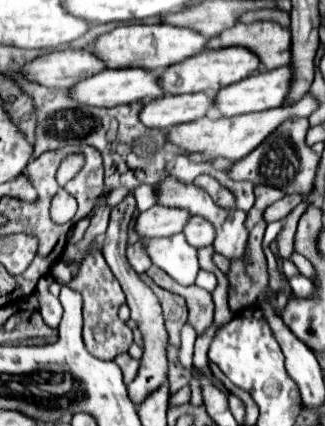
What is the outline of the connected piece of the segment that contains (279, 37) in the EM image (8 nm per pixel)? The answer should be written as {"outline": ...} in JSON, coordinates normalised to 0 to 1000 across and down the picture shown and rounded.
{"outline":[[[837,47],[732,56],[732,66],[708,66],[708,75],[683,75],[683,85],[646,94],[646,113],[695,103],[757,103],[757,113],[782,113],[782,122],[806,131],[806,150],[825,164],[880,155],[898,141],[892,66]]]}

